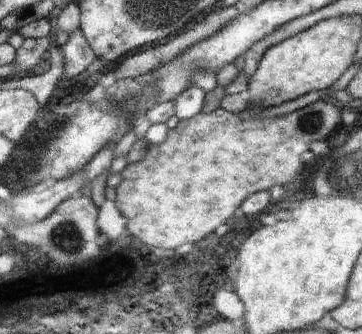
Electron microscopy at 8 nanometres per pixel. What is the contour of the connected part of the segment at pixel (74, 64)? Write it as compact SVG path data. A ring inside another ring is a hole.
M80 29L71 32L68 37L67 43L61 47L61 52L63 52L61 78L73 78L77 74L86 73L87 66L94 62L96 57Z

